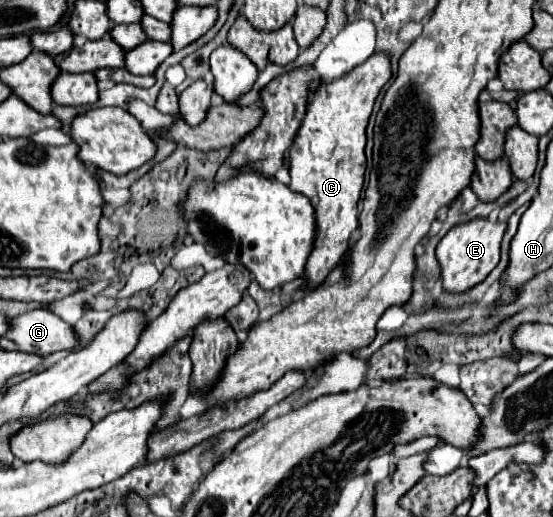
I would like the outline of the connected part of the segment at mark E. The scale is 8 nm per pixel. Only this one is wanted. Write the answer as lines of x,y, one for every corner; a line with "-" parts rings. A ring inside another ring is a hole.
486,218
464,222
454,226
438,244
436,258
442,276
442,290
446,292
466,292
472,286
480,284
500,260
500,242
506,232
506,224
490,222

